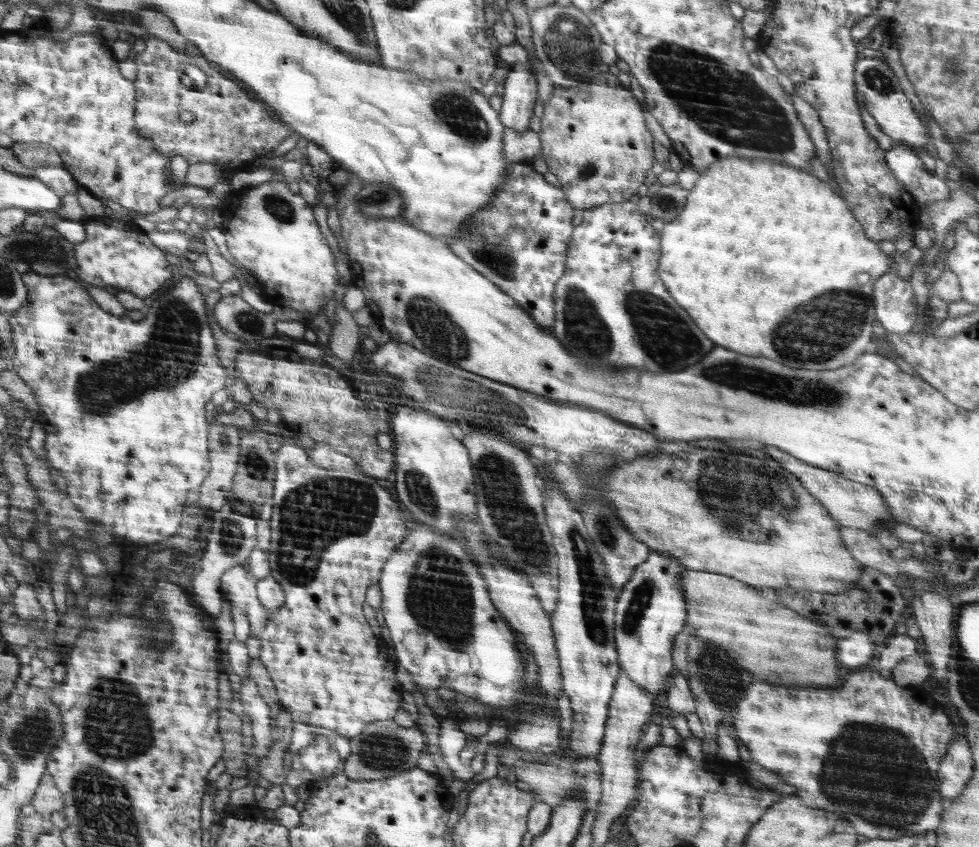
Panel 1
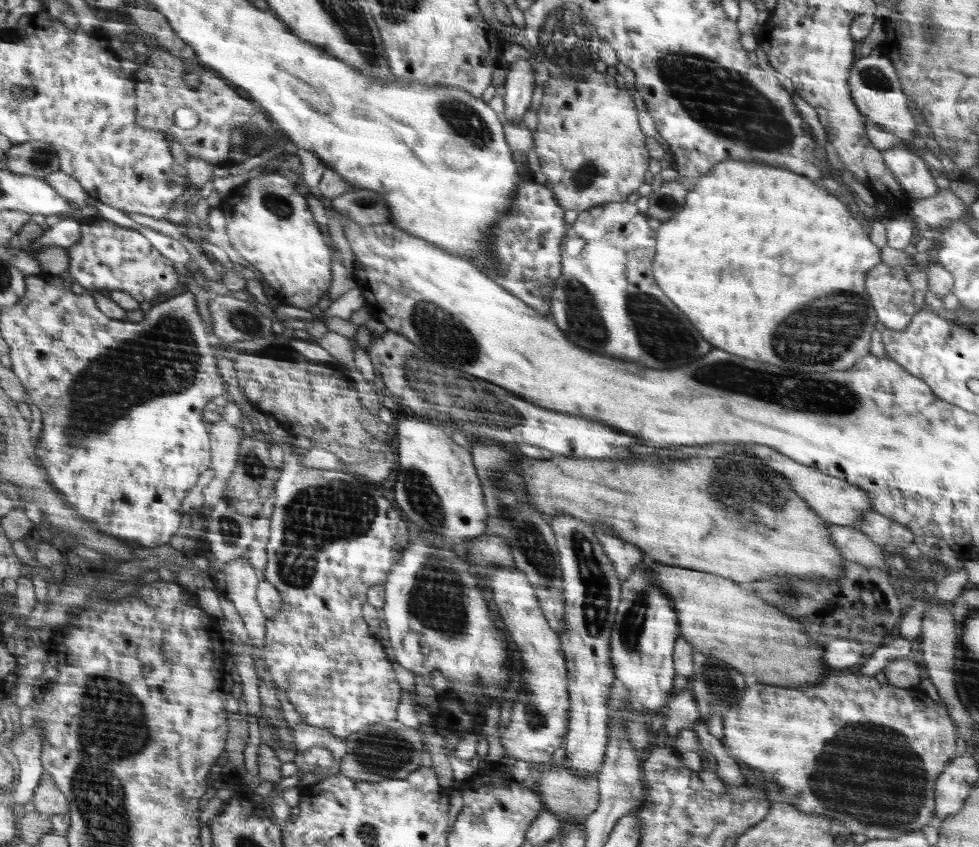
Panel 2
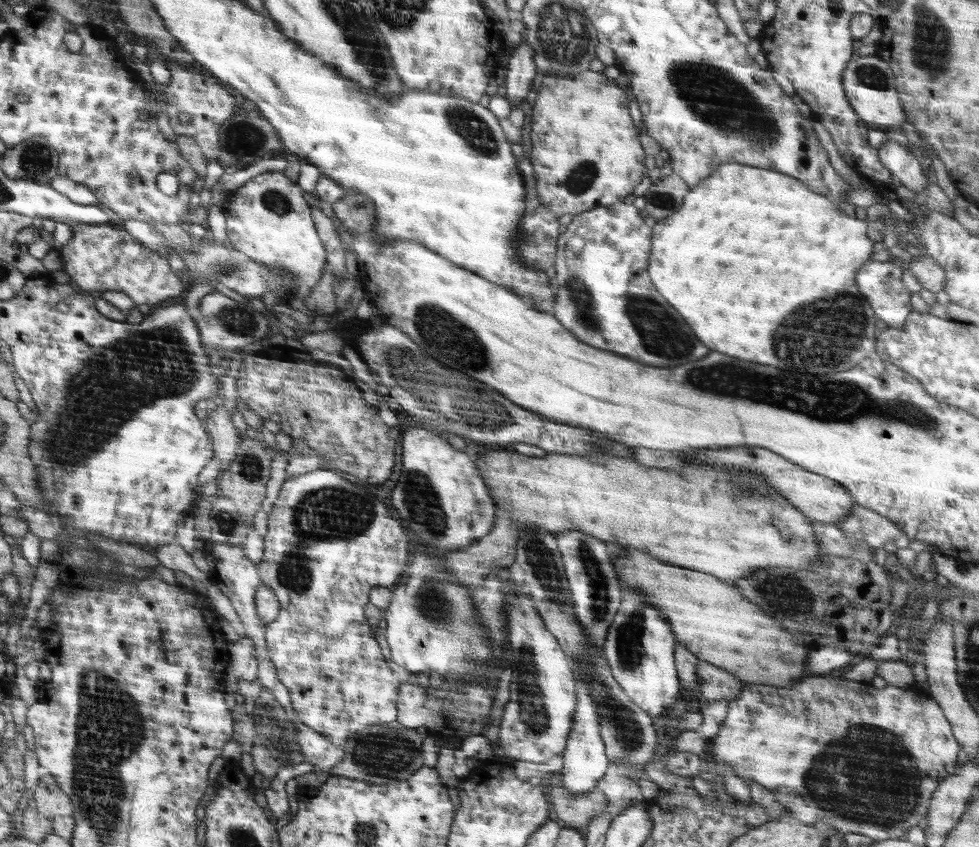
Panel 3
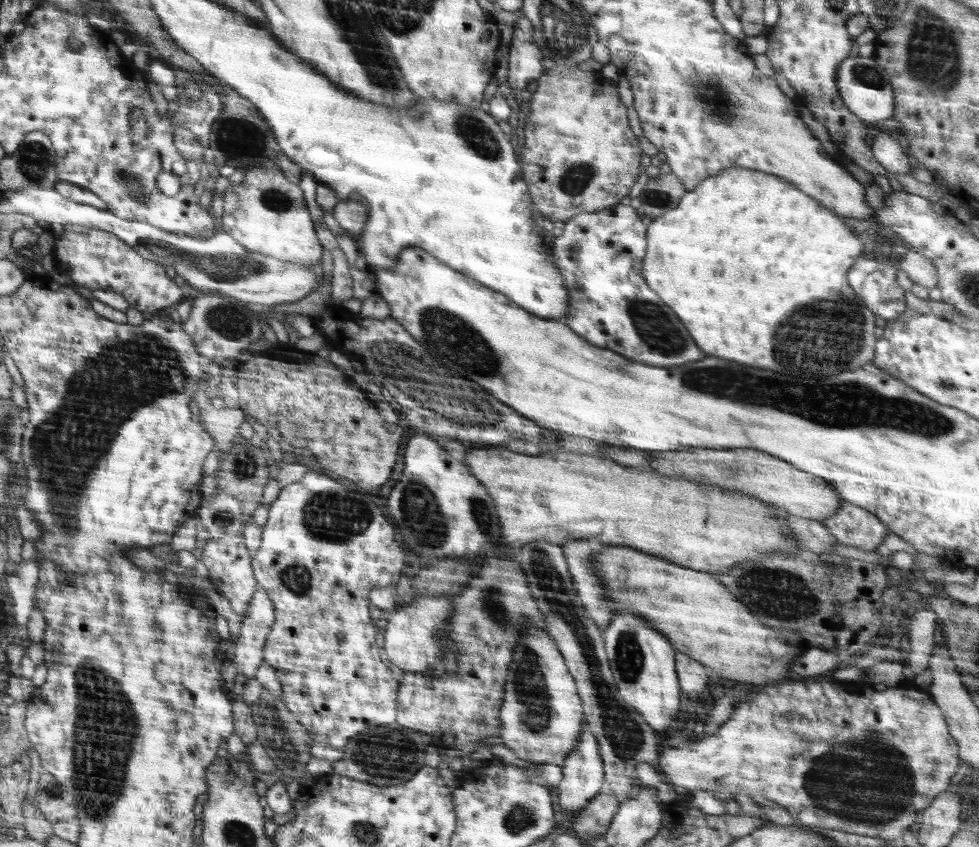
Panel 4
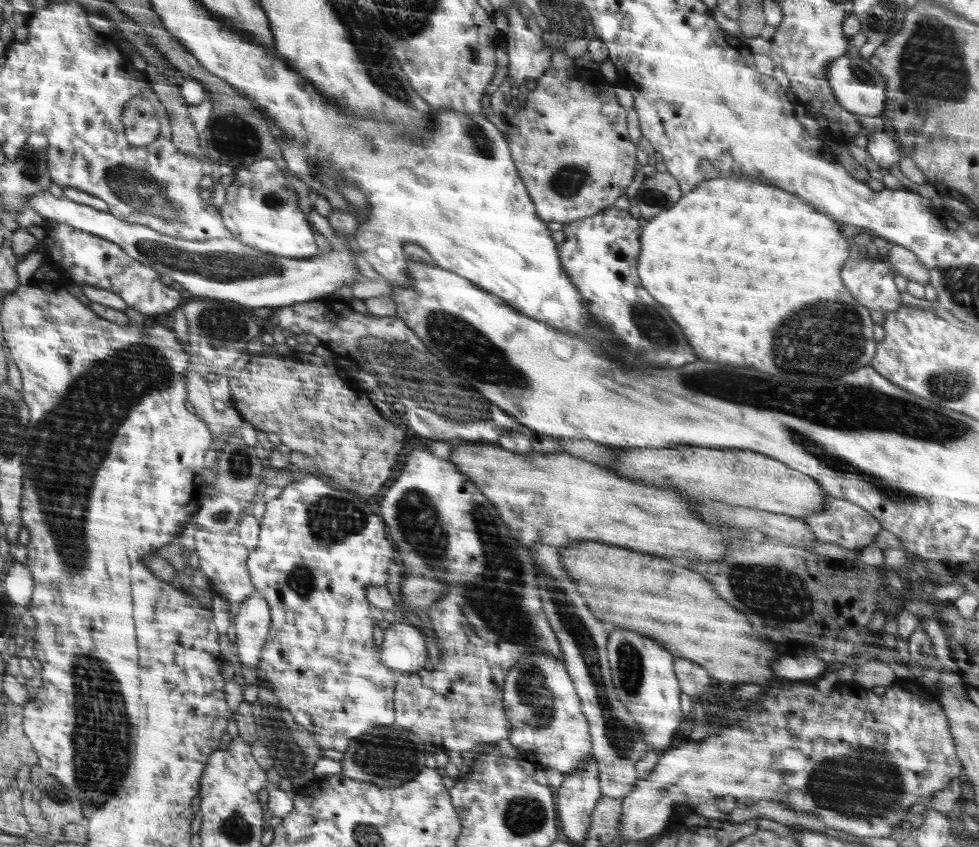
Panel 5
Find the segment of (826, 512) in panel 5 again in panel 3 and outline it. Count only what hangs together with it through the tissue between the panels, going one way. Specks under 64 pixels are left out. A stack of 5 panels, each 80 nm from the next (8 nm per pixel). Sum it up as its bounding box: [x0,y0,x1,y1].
[835,505,908,548]

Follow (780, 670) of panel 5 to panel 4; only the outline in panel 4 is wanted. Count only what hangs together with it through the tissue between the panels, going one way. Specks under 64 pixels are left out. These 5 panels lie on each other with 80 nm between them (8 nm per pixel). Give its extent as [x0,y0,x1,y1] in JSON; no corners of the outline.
[790,648,844,676]

